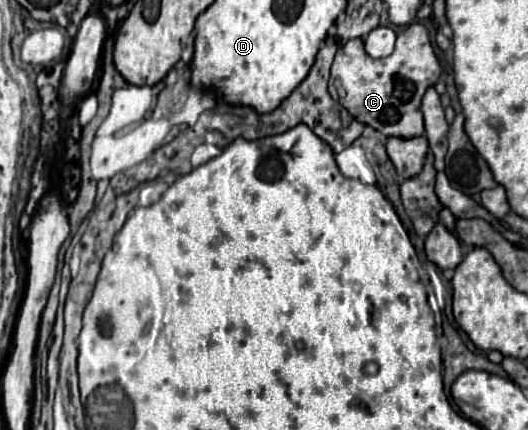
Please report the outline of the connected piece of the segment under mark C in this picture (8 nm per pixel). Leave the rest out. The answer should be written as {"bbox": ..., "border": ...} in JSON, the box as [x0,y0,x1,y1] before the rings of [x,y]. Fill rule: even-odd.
{"bbox":[329,22,441,138],"border":[[[413,22],[399,34],[393,54],[385,58],[369,58],[361,38],[353,38],[343,48],[339,48],[331,68],[329,94],[333,100],[341,102],[353,118],[373,126],[383,136],[413,138],[425,130],[419,106],[427,86],[435,84],[439,74],[441,66],[429,42],[429,32],[423,24]]]}

